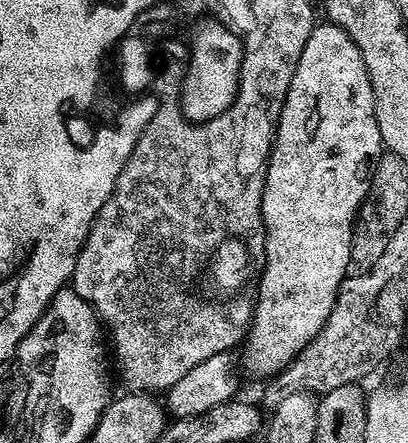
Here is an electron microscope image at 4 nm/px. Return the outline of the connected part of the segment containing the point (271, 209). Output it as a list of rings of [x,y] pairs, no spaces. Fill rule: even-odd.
[[[327,21],[321,22],[322,25],[313,26],[310,37],[306,41],[306,49],[302,49],[302,57],[298,61],[298,69],[294,69],[294,81],[290,81],[290,89],[286,93],[286,101],[282,105],[282,113],[280,114],[280,123],[276,126],[276,142],[272,145],[272,156],[268,158],[268,172],[266,173],[266,181],[264,182],[264,192],[262,193],[262,217],[264,218],[264,269],[260,273],[260,286],[256,288],[256,308],[252,310],[252,321],[248,324],[248,334],[243,340],[244,347],[244,363],[242,359],[242,367],[258,378],[267,380],[269,377],[275,377],[292,364],[296,354],[303,349],[310,341],[314,341],[316,334],[322,329],[322,325],[326,325],[326,321],[330,317],[330,313],[336,304],[336,295],[340,291],[346,276],[350,271],[350,245],[352,244],[352,229],[356,221],[357,214],[360,210],[360,203],[366,197],[368,192],[368,180],[372,178],[372,169],[374,161],[379,159],[382,154],[382,144],[380,142],[380,134],[378,133],[378,121],[374,117],[374,93],[370,89],[370,77],[366,73],[366,65],[362,61],[362,53],[358,53],[358,45],[354,45],[354,41],[350,41],[350,37],[343,29],[337,27],[335,23]]]

